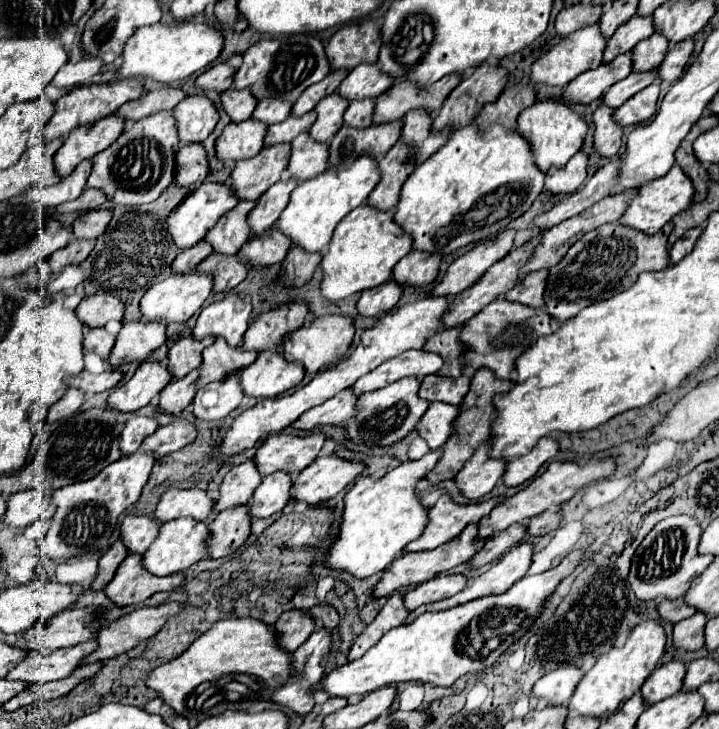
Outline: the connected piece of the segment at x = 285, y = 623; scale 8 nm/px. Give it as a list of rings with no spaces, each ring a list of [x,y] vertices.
[[[291,609],[279,617],[275,629],[279,631],[281,647],[293,653],[315,631],[315,619],[301,609]]]

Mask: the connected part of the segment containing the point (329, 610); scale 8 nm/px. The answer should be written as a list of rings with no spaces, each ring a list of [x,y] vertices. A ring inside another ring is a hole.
[[[323,603],[323,605],[315,605],[311,611],[309,611],[321,625],[325,625],[327,629],[335,629],[337,627],[337,621],[339,621],[339,613],[335,607]]]

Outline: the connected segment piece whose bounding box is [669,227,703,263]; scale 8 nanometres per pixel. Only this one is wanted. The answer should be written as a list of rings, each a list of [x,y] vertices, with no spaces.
[[[695,227],[695,229],[691,229],[691,231],[687,231],[673,247],[671,247],[671,251],[669,251],[669,257],[671,257],[671,263],[677,263],[677,261],[681,261],[691,249],[693,249],[693,245],[695,245],[695,241],[699,239],[699,235],[701,235],[701,231],[703,231],[703,227]]]

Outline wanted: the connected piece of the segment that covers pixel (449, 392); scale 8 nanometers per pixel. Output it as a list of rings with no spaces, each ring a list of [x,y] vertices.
[[[439,375],[423,377],[419,397],[427,401],[443,401],[443,403],[459,405],[469,391],[469,381],[471,379],[467,375],[463,377],[439,377]]]

